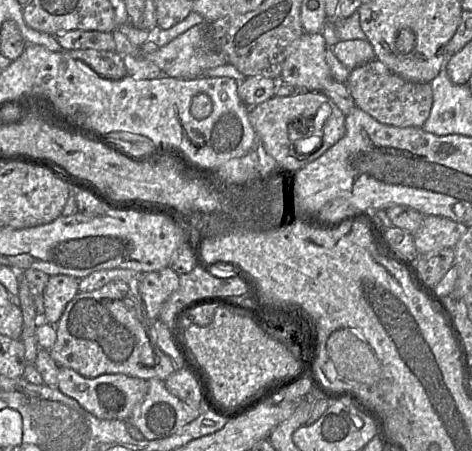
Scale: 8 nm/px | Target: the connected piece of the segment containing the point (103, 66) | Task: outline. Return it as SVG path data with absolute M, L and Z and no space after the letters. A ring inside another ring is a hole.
M94 49L67 50L68 55L89 66L98 75L112 80L119 80L127 75L122 56L115 51Z

